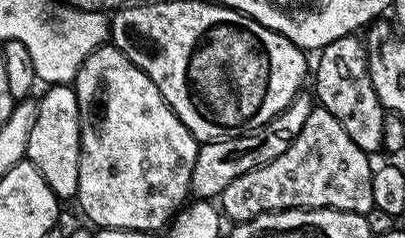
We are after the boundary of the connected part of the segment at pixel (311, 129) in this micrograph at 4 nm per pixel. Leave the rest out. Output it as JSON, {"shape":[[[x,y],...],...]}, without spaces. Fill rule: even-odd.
{"shape":[[[317,106],[314,107],[311,118],[307,118],[303,130],[299,130],[299,138],[295,138],[295,142],[291,142],[291,146],[287,146],[279,158],[235,178],[235,182],[223,190],[219,197],[219,208],[233,222],[250,220],[264,212],[286,212],[288,208],[334,208],[366,217],[374,207],[371,198],[374,165],[369,164],[369,160],[370,157],[359,150],[351,138],[347,138],[347,130],[343,130],[343,126],[339,126],[339,122],[335,122],[335,118],[327,114],[325,108]]]}

